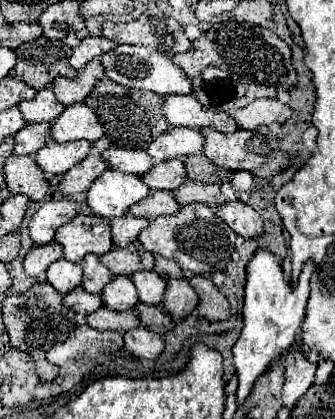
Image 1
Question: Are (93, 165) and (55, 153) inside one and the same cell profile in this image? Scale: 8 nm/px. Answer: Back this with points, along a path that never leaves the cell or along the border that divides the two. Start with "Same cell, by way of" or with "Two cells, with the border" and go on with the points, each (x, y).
Two cells, with the border (62, 174), (65, 174), (70, 168), (75, 167), (76, 164), (79, 164), (86, 158), (92, 143)

